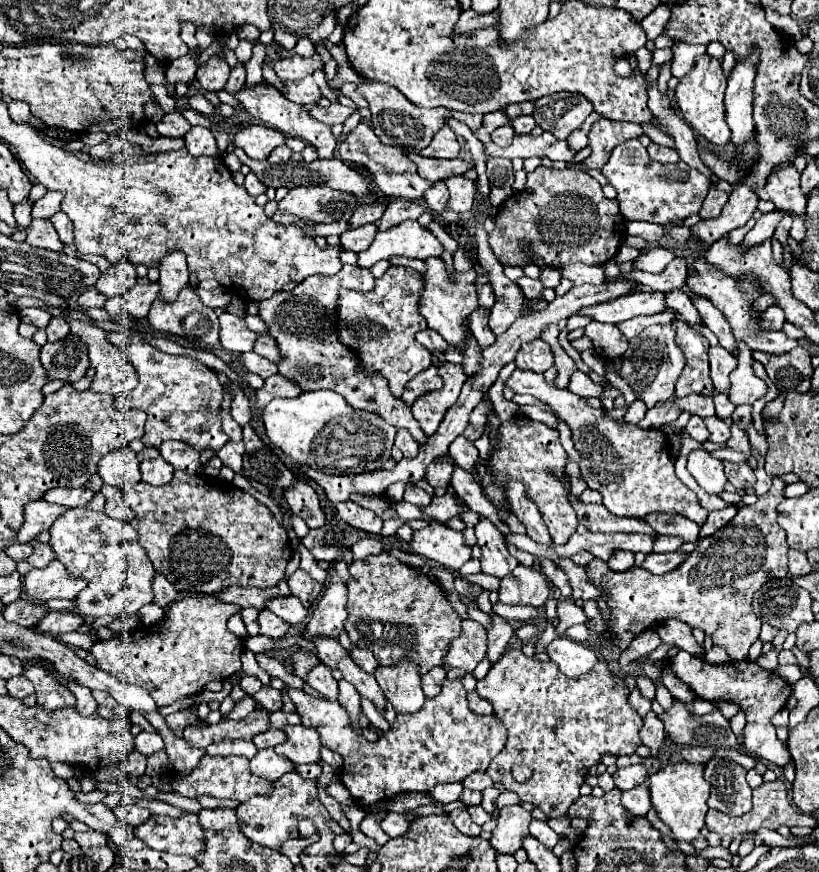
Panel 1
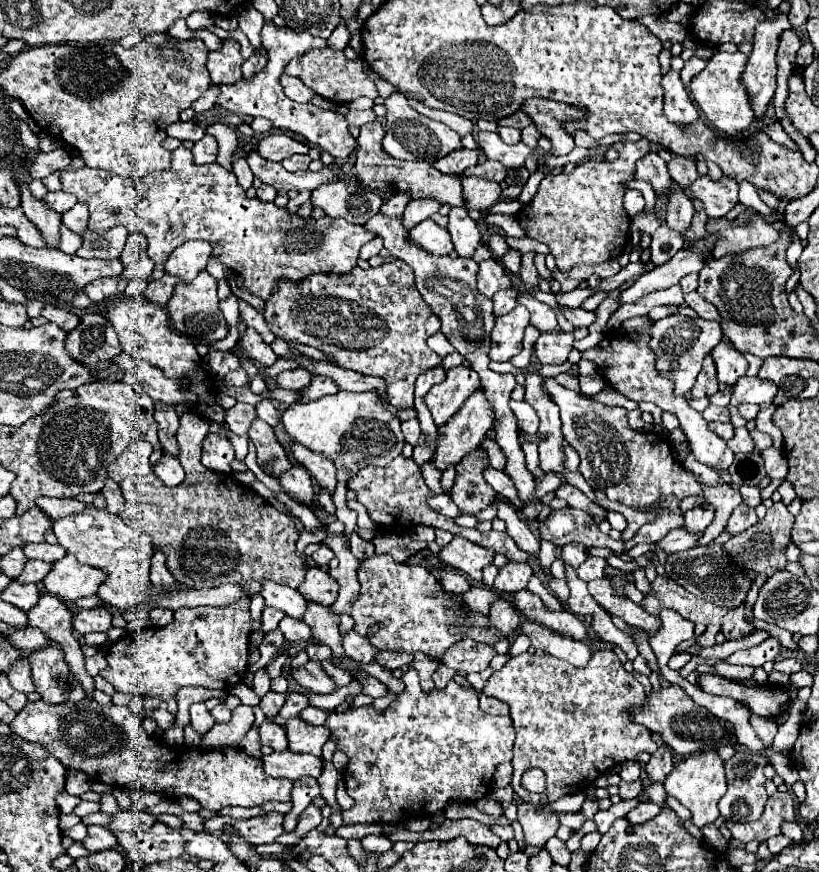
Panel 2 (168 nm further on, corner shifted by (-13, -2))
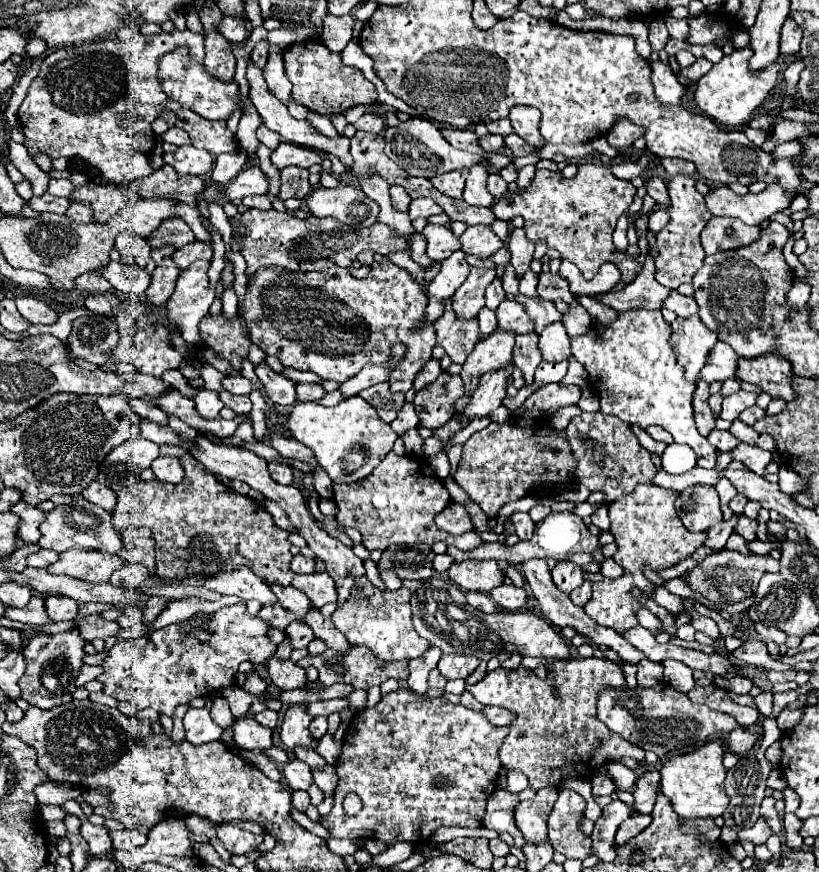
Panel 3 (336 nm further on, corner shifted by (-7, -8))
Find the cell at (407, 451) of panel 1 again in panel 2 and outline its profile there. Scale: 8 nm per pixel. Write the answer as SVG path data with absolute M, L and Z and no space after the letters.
M413 418L413 420L405 420L405 422L401 422L401 430L403 430L403 436L405 436L405 440L409 442L409 444L417 444L417 440L419 440L419 434L421 434L421 428L419 428L419 420L417 418Z

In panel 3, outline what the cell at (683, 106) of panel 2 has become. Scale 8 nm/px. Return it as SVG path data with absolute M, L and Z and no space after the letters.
M661 60L653 62L651 68L653 68L651 80L655 86L655 98L659 100L659 104L661 106L679 106L683 100L683 94L685 94L685 86L677 80L673 70L667 64L663 64Z

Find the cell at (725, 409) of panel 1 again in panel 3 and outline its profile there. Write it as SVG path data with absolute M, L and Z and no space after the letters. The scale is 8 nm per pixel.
M751 406L751 408L747 408L747 410L743 410L741 414L739 414L739 420L741 422L745 422L747 426L753 426L759 418L763 418L765 416L765 410L761 410L759 406Z

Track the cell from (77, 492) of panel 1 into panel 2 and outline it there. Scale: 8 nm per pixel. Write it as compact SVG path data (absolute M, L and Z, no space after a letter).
M37 498L35 500L37 508L41 508L51 520L55 522L61 516L69 516L73 512L81 512L85 508L83 502L77 502L73 498Z

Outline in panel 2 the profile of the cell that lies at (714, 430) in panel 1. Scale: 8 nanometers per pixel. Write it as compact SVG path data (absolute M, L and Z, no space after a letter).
M735 428L735 438L727 442L729 448L737 454L737 452L753 452L755 450L755 442L749 436L747 428Z

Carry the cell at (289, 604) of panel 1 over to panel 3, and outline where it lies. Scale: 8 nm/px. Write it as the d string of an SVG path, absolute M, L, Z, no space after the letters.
M245 566L231 572L231 574L219 574L215 578L187 578L189 584L193 586L205 586L209 590L217 590L225 596L235 594L241 600L259 600L261 604L277 604L277 596L273 594L271 586L267 582L263 582L261 578L257 578L251 570L247 570Z

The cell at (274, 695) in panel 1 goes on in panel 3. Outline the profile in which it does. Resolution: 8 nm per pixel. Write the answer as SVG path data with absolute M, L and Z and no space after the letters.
M263 710L259 714L255 714L255 720L261 724L261 726L267 726L267 728L275 728L277 726L277 712L273 710Z

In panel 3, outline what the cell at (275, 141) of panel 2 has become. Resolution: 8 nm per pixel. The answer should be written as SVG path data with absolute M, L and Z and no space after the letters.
M281 142L273 152L271 152L271 162L283 170L287 166L299 166L299 168L309 168L313 164L319 164L323 160L321 154L317 154L311 148L297 146L291 142Z

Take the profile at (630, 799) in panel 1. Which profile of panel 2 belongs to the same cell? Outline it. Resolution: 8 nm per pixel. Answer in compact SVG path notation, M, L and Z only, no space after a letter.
M647 802L647 804L639 804L633 812L629 812L629 814L627 814L627 820L629 820L631 824L643 824L643 822L651 820L653 816L657 816L659 812L661 812L661 808L659 808L657 804Z

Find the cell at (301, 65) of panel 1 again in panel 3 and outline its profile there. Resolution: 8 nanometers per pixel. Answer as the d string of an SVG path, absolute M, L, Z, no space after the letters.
M305 40L305 42L293 44L285 50L283 60L285 60L285 74L293 84L293 100L317 114L325 114L325 116L343 114L353 106L373 104L377 100L375 86L363 76L363 72L351 66L345 66L339 54L333 54L321 42Z

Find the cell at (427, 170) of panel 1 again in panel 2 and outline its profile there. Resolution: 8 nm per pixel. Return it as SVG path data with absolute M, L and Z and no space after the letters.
M485 160L473 168L467 168L465 176L483 176L483 178L489 178L493 182L503 182L507 176L507 168L501 162Z

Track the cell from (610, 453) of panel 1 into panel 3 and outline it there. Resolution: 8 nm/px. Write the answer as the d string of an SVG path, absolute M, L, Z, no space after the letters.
M589 412L589 422L575 416L565 428L571 454L577 462L575 480L587 486L591 492L603 492L605 502L615 502L625 494L631 494L637 484L653 484L657 472L651 454L639 444L627 422L603 412Z

